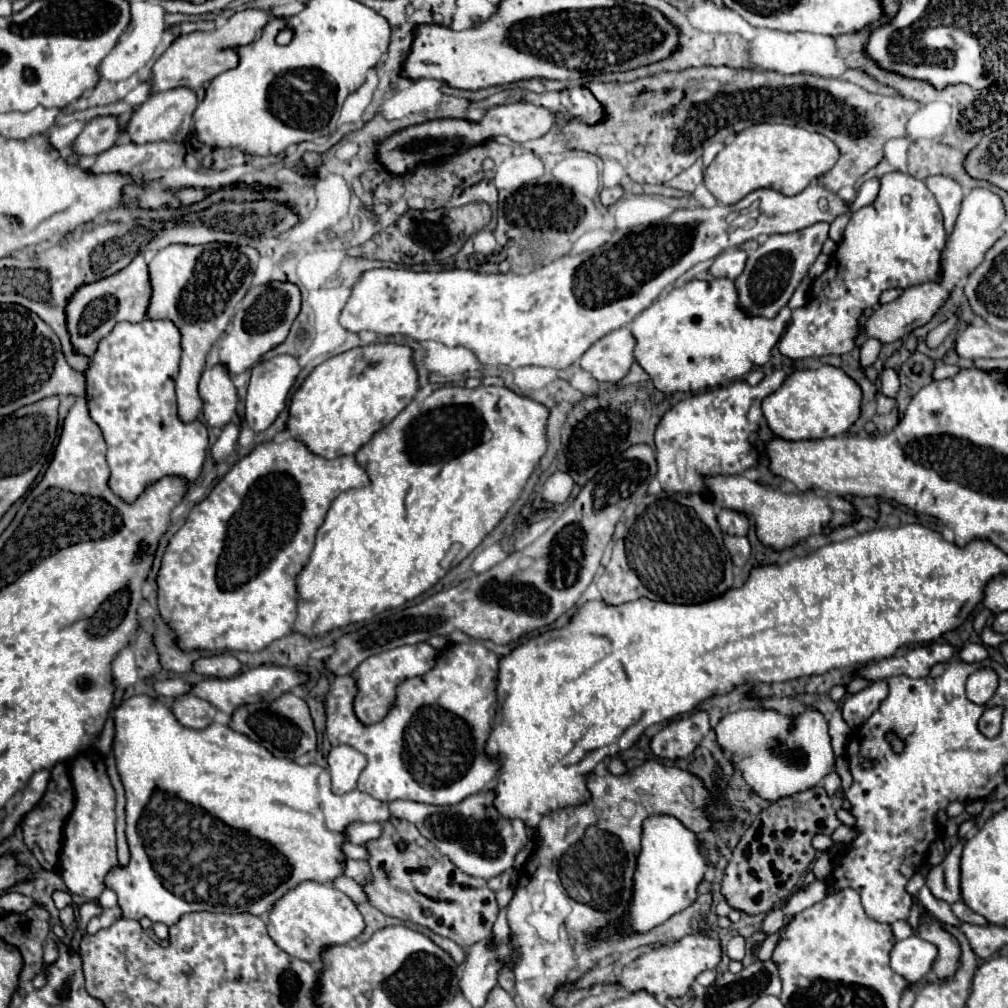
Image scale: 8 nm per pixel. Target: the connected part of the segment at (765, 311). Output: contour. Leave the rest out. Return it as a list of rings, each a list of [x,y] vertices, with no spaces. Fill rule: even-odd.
[[[818,222],[792,234],[774,234],[754,252],[750,252],[746,260],[746,268],[734,280],[738,290],[740,310],[746,312],[748,316],[774,318],[780,312],[780,308],[788,304],[794,290],[798,288],[798,284],[802,282],[802,278],[808,274],[810,266],[818,258],[822,244],[828,238],[828,228],[830,224]]]

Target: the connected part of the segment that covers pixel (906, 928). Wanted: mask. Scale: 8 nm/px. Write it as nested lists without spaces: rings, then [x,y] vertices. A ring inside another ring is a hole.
[[[896,920],[896,922],[892,924],[892,932],[894,932],[896,940],[904,940],[904,938],[908,938],[908,936],[914,934],[912,926],[910,926],[906,920]]]

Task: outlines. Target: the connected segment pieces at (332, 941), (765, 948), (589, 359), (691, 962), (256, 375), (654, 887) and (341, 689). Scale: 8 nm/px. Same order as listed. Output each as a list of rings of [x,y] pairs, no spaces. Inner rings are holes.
[[[302,882],[298,888],[294,888],[294,892],[288,892],[274,904],[268,934],[290,956],[304,962],[318,962],[326,948],[348,944],[362,934],[364,926],[362,914],[344,892],[336,890],[332,884]]]
[[[778,934],[766,936],[766,940],[764,940],[764,944],[762,944],[760,952],[758,952],[758,958],[760,958],[760,960],[768,960],[768,958],[772,956],[772,952],[774,952],[774,948],[776,948],[776,940],[778,940]]]
[[[618,328],[596,344],[592,344],[580,358],[580,366],[588,370],[598,382],[616,384],[626,376],[634,362],[634,336],[628,328]]]
[[[686,934],[684,938],[672,942],[672,944],[662,944],[660,948],[640,956],[638,960],[634,960],[632,964],[624,966],[624,974],[618,980],[620,986],[624,986],[626,992],[648,992],[652,996],[656,994],[664,994],[668,998],[682,998],[692,984],[696,982],[698,974],[704,970],[712,970],[720,964],[722,958],[722,948],[720,948],[720,940],[708,936],[708,934]]]
[[[288,354],[274,356],[270,360],[262,360],[260,364],[256,364],[252,368],[252,380],[248,384],[248,396],[246,396],[246,424],[254,432],[266,430],[278,418],[278,414],[286,408],[288,392],[294,386],[300,370],[302,368],[298,364],[298,358],[288,356]]]
[[[670,814],[648,816],[642,824],[642,842],[640,854],[636,858],[630,904],[620,922],[600,928],[594,934],[594,938],[606,940],[612,934],[644,934],[664,924],[668,918],[682,912],[696,900],[696,890],[700,882],[706,878],[708,870],[708,856],[700,852],[700,840],[696,838],[696,832],[688,830],[678,818]]]
[[[456,642],[450,644],[440,656],[436,666],[418,678],[406,680],[398,686],[398,696],[394,708],[388,716],[372,726],[364,726],[352,710],[356,696],[356,684],[352,676],[338,676],[326,696],[326,734],[332,746],[348,744],[368,758],[366,772],[360,774],[358,788],[370,796],[392,802],[392,800],[414,800],[424,804],[458,804],[464,798],[480,792],[492,782],[500,770],[498,756],[488,756],[484,752],[486,740],[492,732],[492,720],[496,716],[498,700],[498,662],[500,658],[488,650],[482,642]]]

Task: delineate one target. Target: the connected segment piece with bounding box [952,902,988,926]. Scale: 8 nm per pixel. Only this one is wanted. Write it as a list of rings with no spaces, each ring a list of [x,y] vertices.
[[[954,902],[954,904],[952,904],[952,912],[954,912],[954,916],[956,916],[960,922],[978,924],[978,926],[988,924],[988,922],[986,922],[986,918],[982,918],[982,916],[980,916],[980,914],[976,914],[976,912],[972,912],[964,902]]]

